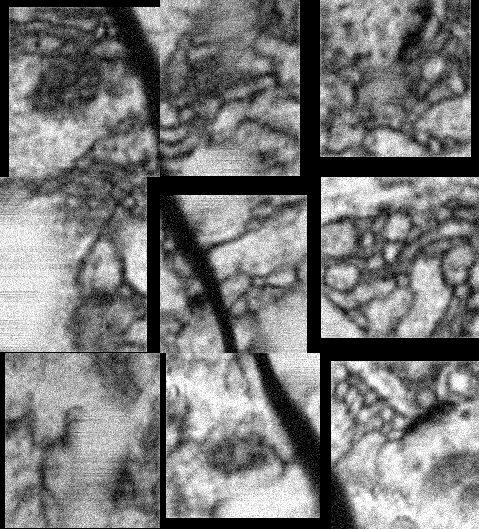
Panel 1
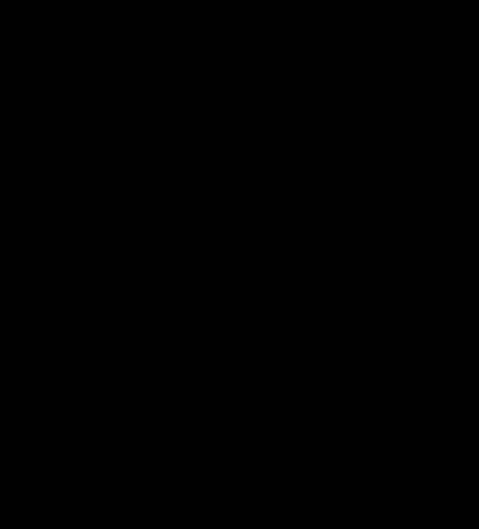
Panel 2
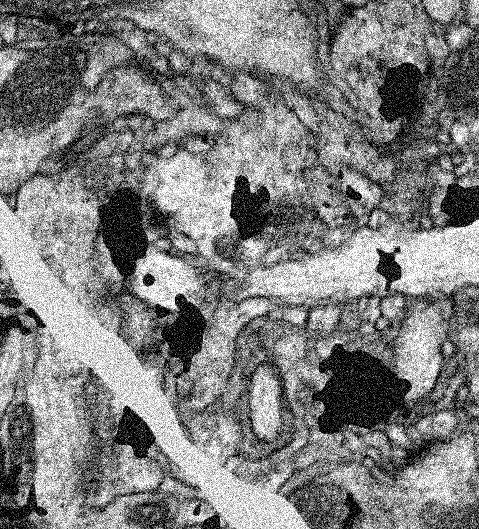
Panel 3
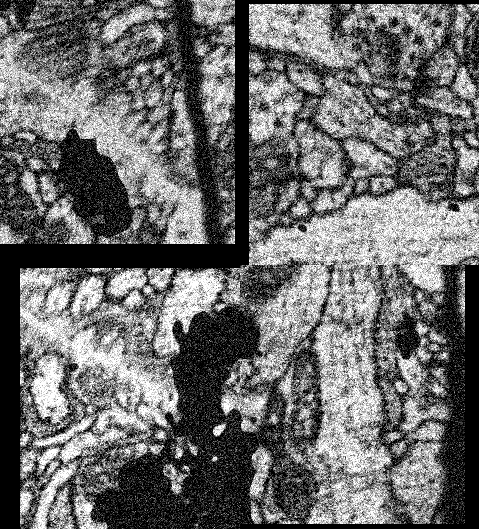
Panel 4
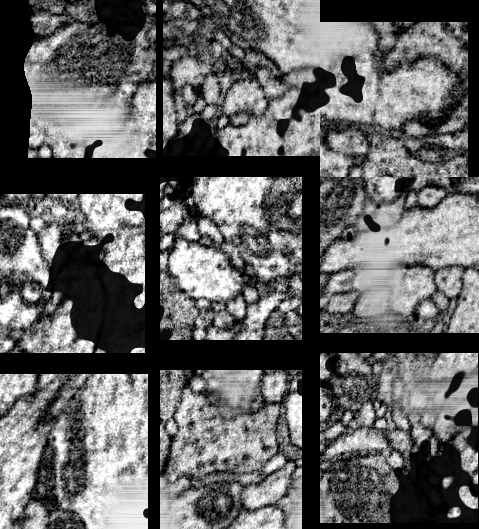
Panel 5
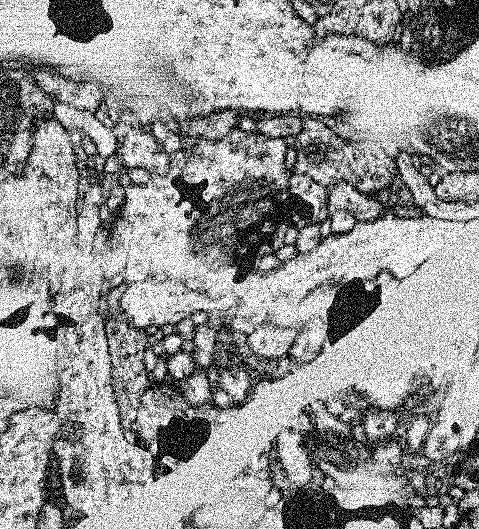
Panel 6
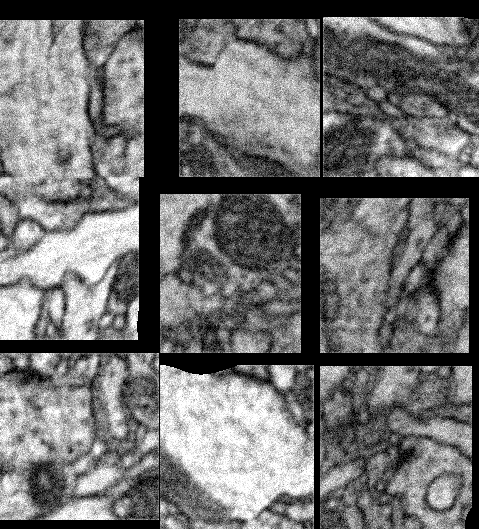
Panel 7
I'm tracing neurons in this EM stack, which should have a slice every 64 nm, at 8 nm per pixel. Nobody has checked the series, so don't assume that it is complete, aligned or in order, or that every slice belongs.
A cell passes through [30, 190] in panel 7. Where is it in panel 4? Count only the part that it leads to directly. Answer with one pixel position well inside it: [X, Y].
[347, 113]

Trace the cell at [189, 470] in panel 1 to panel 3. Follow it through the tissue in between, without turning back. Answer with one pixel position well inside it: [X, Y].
[134, 522]

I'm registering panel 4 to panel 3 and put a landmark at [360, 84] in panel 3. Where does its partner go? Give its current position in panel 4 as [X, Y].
[368, 56]

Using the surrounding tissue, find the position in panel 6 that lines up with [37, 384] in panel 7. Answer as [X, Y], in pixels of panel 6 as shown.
[179, 398]

